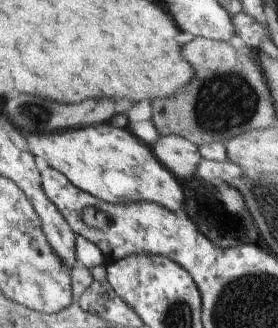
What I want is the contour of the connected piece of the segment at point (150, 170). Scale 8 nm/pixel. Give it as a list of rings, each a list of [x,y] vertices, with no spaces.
[[[99,123],[75,131],[51,135],[22,133],[27,151],[41,158],[55,171],[63,174],[71,185],[97,197],[105,203],[147,201],[165,207],[171,213],[180,212],[183,193],[176,177],[159,163],[150,148],[140,140],[109,123]]]

